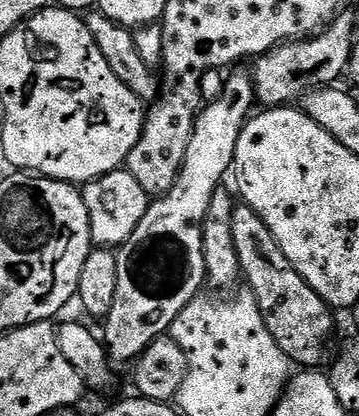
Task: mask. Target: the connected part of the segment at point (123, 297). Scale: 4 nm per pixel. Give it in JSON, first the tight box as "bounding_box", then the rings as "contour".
{"bounding_box":[101,72,256,366],"contour":[[[250,72],[230,74],[221,95],[200,108],[199,116],[195,119],[193,135],[189,139],[189,151],[185,151],[183,166],[177,175],[177,183],[165,196],[154,198],[148,204],[141,223],[137,223],[137,231],[129,235],[126,243],[118,246],[117,295],[105,319],[104,325],[107,326],[104,327],[103,333],[101,332],[107,356],[114,364],[116,361],[117,364],[126,366],[134,362],[135,358],[141,356],[158,337],[164,336],[170,330],[183,308],[200,296],[202,289],[199,288],[204,288],[207,275],[203,259],[203,221],[207,218],[209,203],[215,190],[224,184],[223,176],[226,173],[228,176],[232,172],[239,132],[247,124],[256,105],[252,74]]]}

